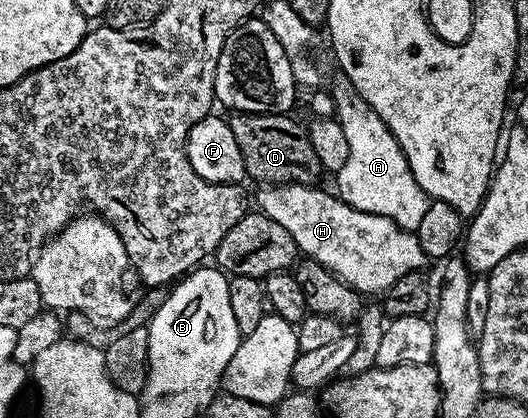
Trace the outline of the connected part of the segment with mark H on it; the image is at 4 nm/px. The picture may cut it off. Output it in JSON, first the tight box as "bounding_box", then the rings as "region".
{"bounding_box":[257,182,427,296],"region":[[[289,182],[286,186],[263,185],[258,194],[257,209],[267,214],[276,224],[281,224],[287,230],[288,236],[292,236],[295,247],[305,257],[324,264],[333,272],[341,282],[346,282],[354,290],[363,296],[375,294],[381,295],[392,288],[400,276],[408,276],[408,272],[422,270],[427,265],[426,254],[420,248],[420,240],[417,233],[412,230],[402,230],[388,216],[376,216],[372,212],[360,212],[349,206],[346,201],[338,197],[337,193],[326,190],[317,190],[317,185],[301,186],[295,182]]]}

